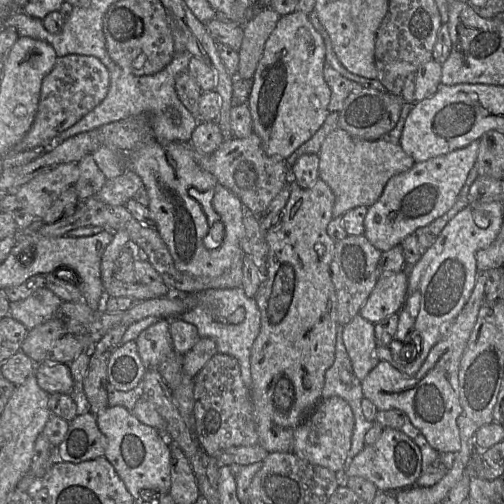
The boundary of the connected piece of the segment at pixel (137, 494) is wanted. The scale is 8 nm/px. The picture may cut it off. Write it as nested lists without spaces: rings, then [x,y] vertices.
[[[109,406],[99,411],[96,420],[107,440],[105,457],[115,468],[134,500],[141,498],[142,490],[154,490],[158,494],[170,493],[171,454],[167,439],[155,428],[140,422],[131,411],[122,406]]]

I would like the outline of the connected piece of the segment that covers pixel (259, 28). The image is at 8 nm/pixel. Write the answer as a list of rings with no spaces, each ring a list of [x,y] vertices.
[[[262,8],[243,26],[243,41],[239,53],[236,76],[252,79],[262,57],[265,43],[274,31],[281,15],[271,8]]]

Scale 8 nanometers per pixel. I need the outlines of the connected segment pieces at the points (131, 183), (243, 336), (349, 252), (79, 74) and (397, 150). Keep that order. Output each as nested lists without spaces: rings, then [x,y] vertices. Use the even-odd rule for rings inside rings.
[[[132,169],[126,170],[120,176],[107,179],[96,197],[109,205],[125,206],[133,198],[136,191],[143,186],[141,178]]]
[[[240,288],[207,289],[198,294],[181,294],[172,292],[171,295],[197,295],[197,304],[182,313],[177,318],[194,324],[200,337],[211,338],[215,341],[217,352],[235,357],[240,365],[241,376],[244,384],[250,389],[252,384],[251,374],[251,348],[259,334],[261,326],[260,311],[256,299],[246,296]],[[238,309],[245,310],[245,318],[238,324],[228,323],[228,318]]]
[[[364,234],[349,236],[335,243],[333,260],[330,265],[332,282],[337,297],[338,322],[341,325],[348,324],[367,301],[375,287],[380,273],[378,262],[382,251],[375,248]]]
[[[78,54],[57,57],[52,70],[42,80],[38,109],[30,130],[5,156],[49,148],[61,132],[78,122],[105,98],[109,85],[109,71],[96,57]]]
[[[341,128],[326,137],[318,156],[319,177],[331,188],[335,197],[333,218],[342,217],[358,206],[371,206],[380,198],[391,177],[409,170],[416,163],[399,143],[386,139],[361,140]]]

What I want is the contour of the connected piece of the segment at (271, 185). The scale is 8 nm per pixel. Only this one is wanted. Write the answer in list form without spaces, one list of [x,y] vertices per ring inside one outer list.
[[[256,133],[249,137],[224,140],[220,147],[200,162],[200,166],[212,173],[218,183],[228,188],[242,202],[246,210],[255,215],[261,214],[273,198],[289,185],[289,167],[285,159],[268,156],[261,139]]]

